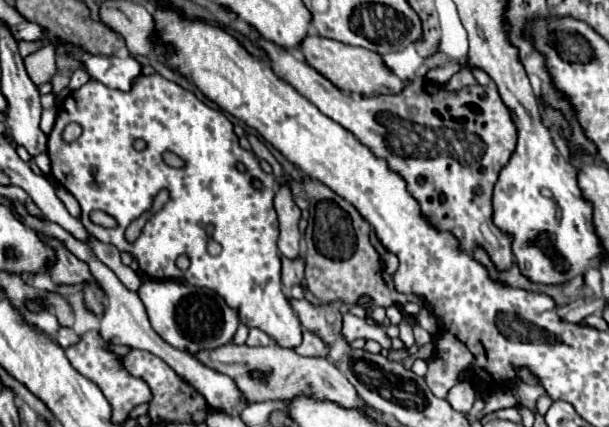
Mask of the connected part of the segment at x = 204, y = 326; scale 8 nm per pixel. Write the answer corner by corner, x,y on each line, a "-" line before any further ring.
144,280
138,288
138,296
146,306
154,332
172,348
184,350
188,354
196,354
200,350
216,350
232,342
240,324
238,310
230,308
222,296
182,280

